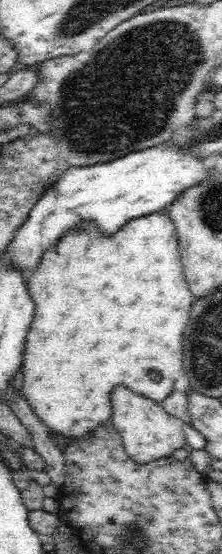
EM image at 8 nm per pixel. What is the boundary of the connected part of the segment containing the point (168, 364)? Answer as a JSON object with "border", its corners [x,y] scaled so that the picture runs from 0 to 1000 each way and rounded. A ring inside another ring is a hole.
{"border":[[[752,377],[631,394],[599,394],[599,397],[559,404],[536,419],[518,419],[500,426],[468,426],[414,401],[347,401],[347,412],[320,412],[248,444],[203,451],[167,484],[122,496],[122,516],[158,552],[149,578],[135,585],[140,592],[122,599],[113,635],[104,635],[99,711],[158,749],[176,753],[185,762],[212,765],[230,783],[257,782],[324,794],[410,789],[441,771],[477,765],[486,758],[505,758],[500,713],[491,711],[536,693],[554,693],[581,704],[685,720],[716,731],[730,731],[752,715],[784,706],[788,690],[811,679],[829,677],[815,617],[824,617],[824,596],[851,581],[851,563],[860,563],[860,552],[869,552],[869,531],[851,527],[851,516],[833,509],[806,451],[793,408]],[[671,668],[707,668],[725,675],[725,686],[712,690],[680,684]]]}

